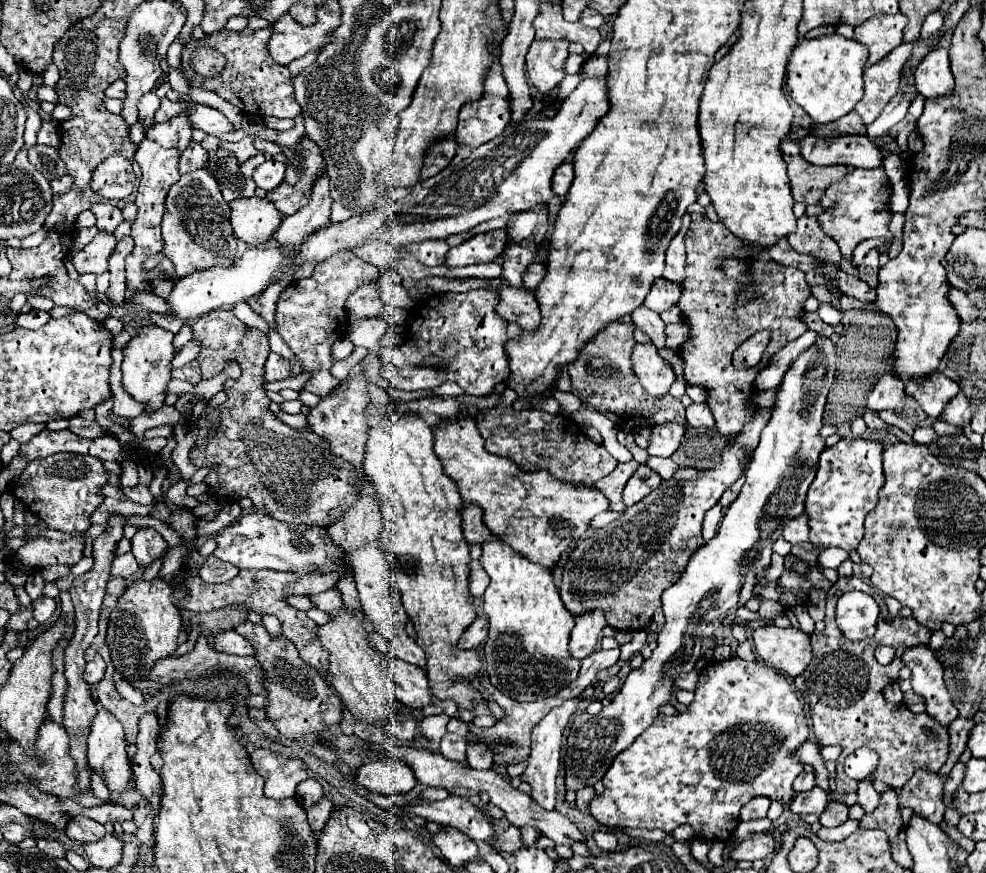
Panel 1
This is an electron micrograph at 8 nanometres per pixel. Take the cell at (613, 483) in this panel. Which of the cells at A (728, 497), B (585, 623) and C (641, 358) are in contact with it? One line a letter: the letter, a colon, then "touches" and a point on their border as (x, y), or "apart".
A: apart
B: apart
C: apart

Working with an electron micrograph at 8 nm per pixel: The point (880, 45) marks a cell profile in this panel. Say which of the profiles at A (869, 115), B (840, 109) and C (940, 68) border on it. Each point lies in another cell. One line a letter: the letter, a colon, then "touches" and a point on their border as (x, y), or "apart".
A: touches (885, 56)
B: touches (864, 46)
C: apart

